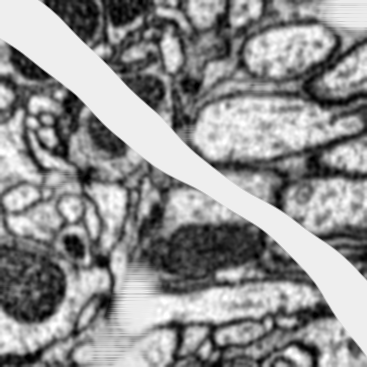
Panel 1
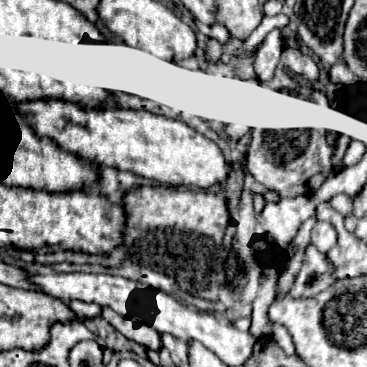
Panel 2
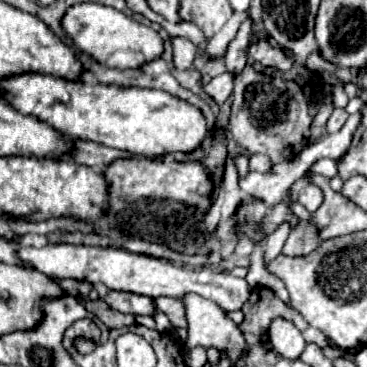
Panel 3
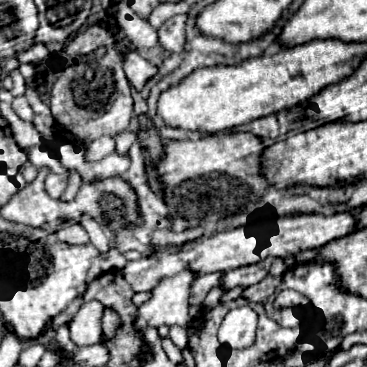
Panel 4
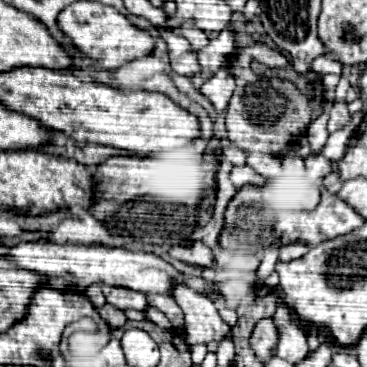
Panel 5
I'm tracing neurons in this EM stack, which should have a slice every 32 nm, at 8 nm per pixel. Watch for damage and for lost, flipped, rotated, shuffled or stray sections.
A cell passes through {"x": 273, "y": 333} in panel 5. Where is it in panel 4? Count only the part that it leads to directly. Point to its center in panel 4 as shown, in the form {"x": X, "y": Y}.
{"x": 111, "y": 322}

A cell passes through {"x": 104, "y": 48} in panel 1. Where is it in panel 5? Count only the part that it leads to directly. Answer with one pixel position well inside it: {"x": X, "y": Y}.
{"x": 323, "y": 65}

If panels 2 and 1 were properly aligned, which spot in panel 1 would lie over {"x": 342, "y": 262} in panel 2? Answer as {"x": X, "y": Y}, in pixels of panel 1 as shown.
{"x": 51, "y": 228}

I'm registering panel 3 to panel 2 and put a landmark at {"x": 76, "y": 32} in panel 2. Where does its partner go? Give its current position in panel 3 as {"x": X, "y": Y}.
{"x": 45, "y": 45}

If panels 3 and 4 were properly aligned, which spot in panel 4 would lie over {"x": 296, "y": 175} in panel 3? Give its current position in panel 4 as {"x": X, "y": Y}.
{"x": 67, "y": 162}

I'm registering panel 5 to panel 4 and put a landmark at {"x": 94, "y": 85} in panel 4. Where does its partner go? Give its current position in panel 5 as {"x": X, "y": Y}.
{"x": 264, "y": 100}

